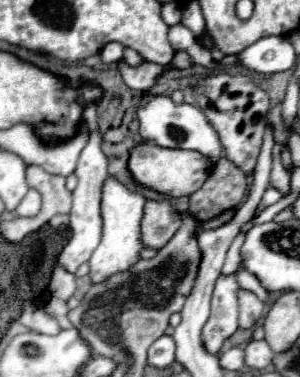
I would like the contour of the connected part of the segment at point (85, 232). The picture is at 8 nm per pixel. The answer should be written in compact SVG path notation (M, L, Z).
M92 114L84 116L88 118L88 142L86 146L82 148L80 152L80 158L78 158L78 164L76 164L76 176L78 176L78 186L76 190L72 192L74 196L74 206L70 210L70 240L68 244L64 246L64 250L60 252L58 256L58 264L62 264L68 272L76 272L80 264L84 264L92 252L96 250L96 246L100 244L100 184L104 182L104 176L108 176L108 158L104 156L102 152L102 134L100 134L100 128L96 124L94 118L90 118Z

